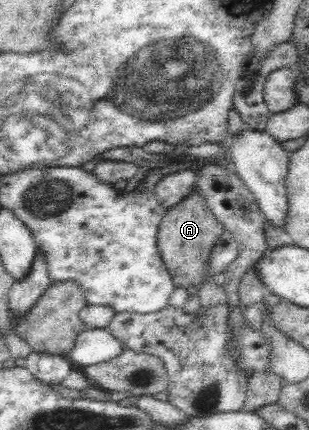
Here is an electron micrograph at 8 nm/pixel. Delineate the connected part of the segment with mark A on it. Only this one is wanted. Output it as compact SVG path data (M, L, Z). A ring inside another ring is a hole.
M197 188L176 207L166 210L158 231L157 248L161 262L170 274L174 289L200 288L212 280L212 270L208 270L208 259L210 251L214 249L224 230L223 225L208 209L206 200Z

